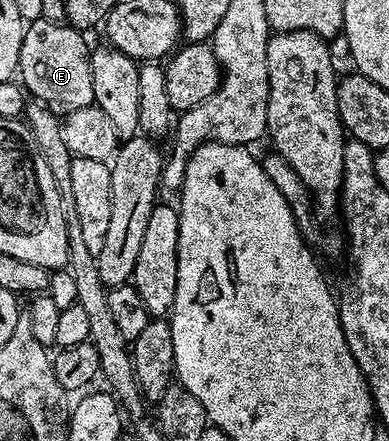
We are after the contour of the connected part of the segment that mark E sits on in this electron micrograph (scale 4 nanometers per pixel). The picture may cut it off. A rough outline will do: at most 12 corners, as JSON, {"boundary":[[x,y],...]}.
{"boundary":[[40,17],[16,51],[23,88],[60,118],[94,105],[84,33]]}

